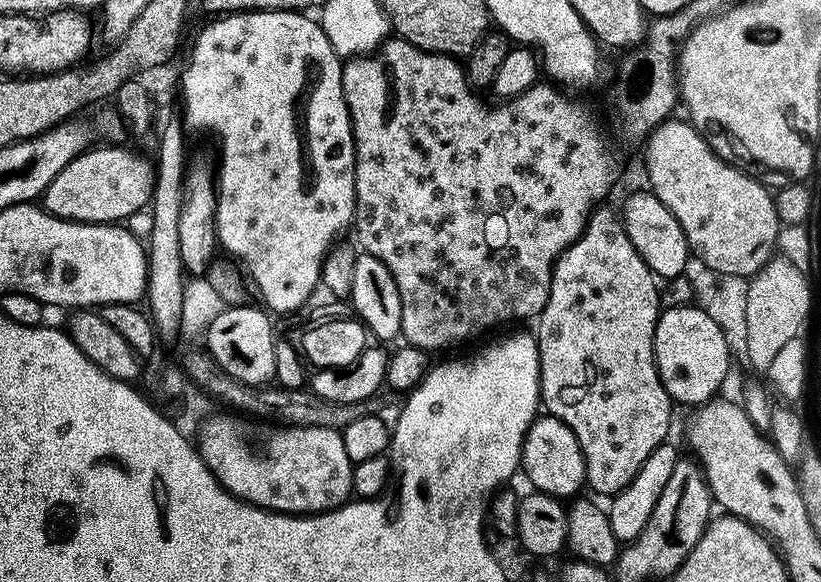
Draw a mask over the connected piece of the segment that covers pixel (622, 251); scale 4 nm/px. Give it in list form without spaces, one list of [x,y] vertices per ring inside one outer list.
[[[580,241],[574,242],[562,253],[560,261],[552,270],[552,289],[550,290],[548,305],[544,307],[543,312],[538,317],[538,323],[540,323],[540,332],[538,331],[540,399],[547,415],[557,416],[562,422],[566,422],[566,426],[570,426],[570,430],[574,430],[574,434],[582,446],[582,454],[586,462],[587,487],[593,488],[597,492],[597,494],[595,493],[597,497],[614,498],[619,492],[626,490],[626,486],[630,486],[630,482],[634,482],[634,478],[638,478],[638,470],[642,470],[642,466],[646,466],[646,458],[650,458],[650,454],[654,454],[654,450],[658,450],[662,445],[669,443],[671,437],[668,435],[672,432],[674,401],[667,392],[666,386],[663,385],[659,366],[656,364],[655,338],[662,313],[660,285],[662,285],[661,281],[652,272],[647,262],[643,260],[642,254],[635,249],[634,243],[631,241],[628,244],[581,244]]]

